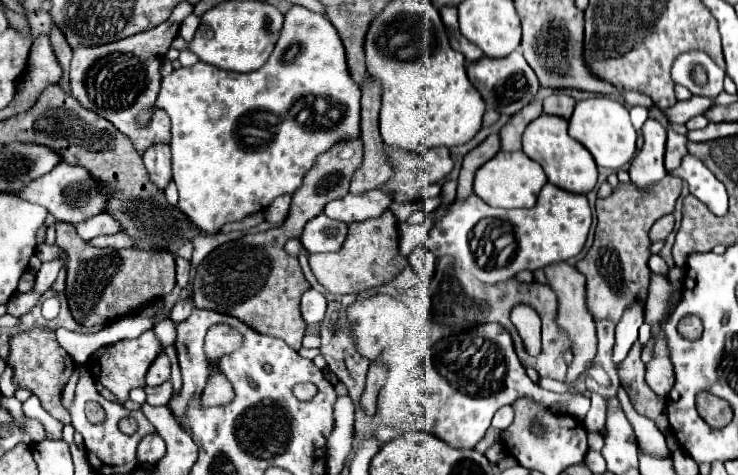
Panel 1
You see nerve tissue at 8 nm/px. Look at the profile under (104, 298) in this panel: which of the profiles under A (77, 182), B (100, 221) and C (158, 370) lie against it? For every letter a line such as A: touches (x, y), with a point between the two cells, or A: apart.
A: touches (66, 222)
B: touches (79, 235)
C: apart

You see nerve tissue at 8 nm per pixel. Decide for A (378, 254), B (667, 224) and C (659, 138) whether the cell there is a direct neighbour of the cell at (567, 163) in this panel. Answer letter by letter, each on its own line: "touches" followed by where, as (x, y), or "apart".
A: apart
B: apart
C: apart

